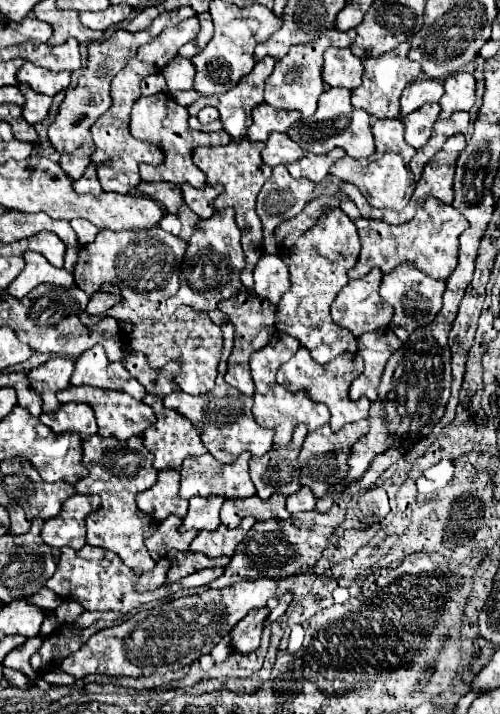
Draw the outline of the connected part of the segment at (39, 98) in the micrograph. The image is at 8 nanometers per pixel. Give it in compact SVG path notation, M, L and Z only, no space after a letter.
M19 85L23 97L25 97L25 105L23 105L23 117L29 125L37 125L41 123L43 119L47 119L49 115L49 107L53 103L51 97L47 95L41 95L41 93L35 93L29 85Z

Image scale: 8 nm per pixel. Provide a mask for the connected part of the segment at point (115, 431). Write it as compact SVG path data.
M71 385L65 391L59 391L57 399L59 401L79 401L79 403L91 405L93 411L95 411L95 417L97 417L101 437L115 437L119 441L127 441L131 437L141 437L145 433L145 429L155 423L153 409L149 405L145 405L143 401L127 397L125 393L115 393L115 391L107 391L107 389L95 389L95 387L89 387L89 385L81 385L81 387Z

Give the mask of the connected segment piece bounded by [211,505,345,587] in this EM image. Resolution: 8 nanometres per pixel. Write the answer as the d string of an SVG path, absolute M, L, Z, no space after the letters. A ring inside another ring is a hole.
M333 505L327 513L319 511L301 511L297 515L291 515L287 521L257 521L255 527L247 533L247 537L239 543L239 549L235 549L231 563L225 567L225 573L211 583L211 587L227 587L233 583L239 583L243 579L257 579L257 577L275 577L283 579L287 575L305 573L309 567L313 567L323 549L327 547L331 535L345 519L345 507ZM265 531L275 531L273 537L267 537Z

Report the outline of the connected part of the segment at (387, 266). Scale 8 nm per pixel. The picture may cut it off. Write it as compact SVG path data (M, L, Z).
M429 197L416 211L413 221L405 225L387 225L375 219L363 219L353 201L343 201L341 209L357 225L361 237L361 255L357 263L349 269L349 279L359 279L367 275L373 267L379 267L383 273L391 273L397 265L413 263L415 269L427 273L433 279L445 281L457 267L459 253L459 235L469 227L467 219L449 203L443 203L435 197Z

